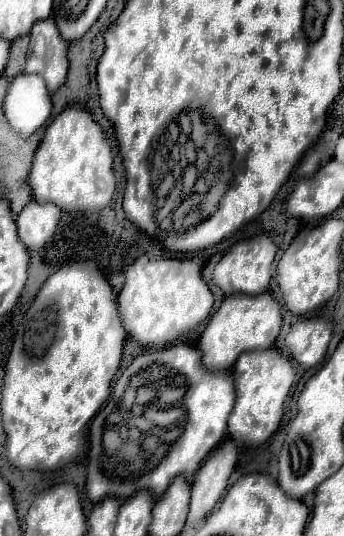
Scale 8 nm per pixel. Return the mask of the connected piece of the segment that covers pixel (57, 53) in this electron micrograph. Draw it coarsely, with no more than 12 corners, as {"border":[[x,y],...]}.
{"border":[[52,18],[32,26],[26,72],[42,76],[50,94],[70,66]]}

